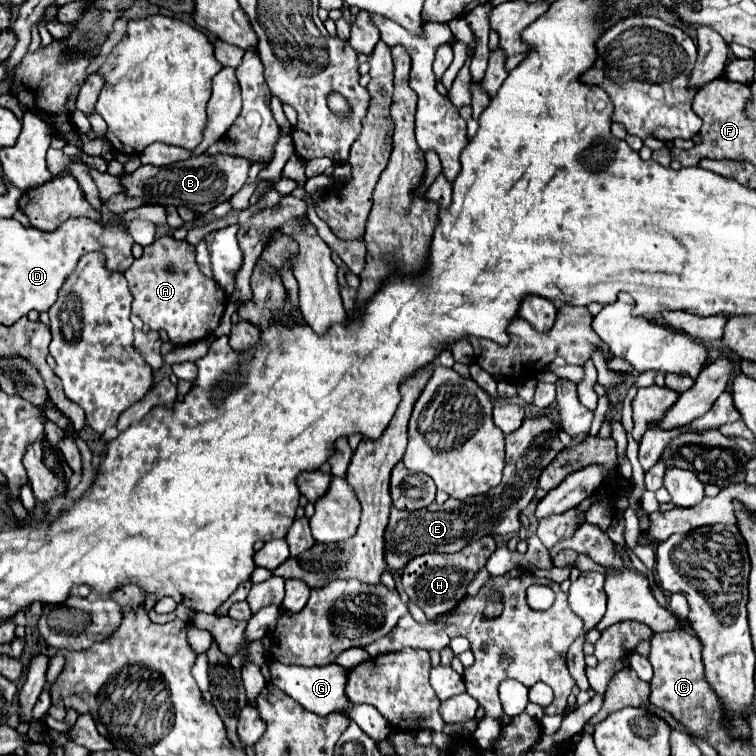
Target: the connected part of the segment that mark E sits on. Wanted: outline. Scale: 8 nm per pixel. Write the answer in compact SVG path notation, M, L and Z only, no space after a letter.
M531 414L523 420L523 424L515 432L505 436L507 464L499 488L493 488L487 494L467 500L449 498L441 506L431 504L429 508L421 508L415 512L403 512L393 508L385 532L385 560L389 570L401 570L411 558L427 552L457 552L469 542L475 542L487 534L495 536L495 534L519 532L517 516L533 500L541 470L557 456L557 452L563 450L559 440L561 428L551 424L553 420L549 416Z

